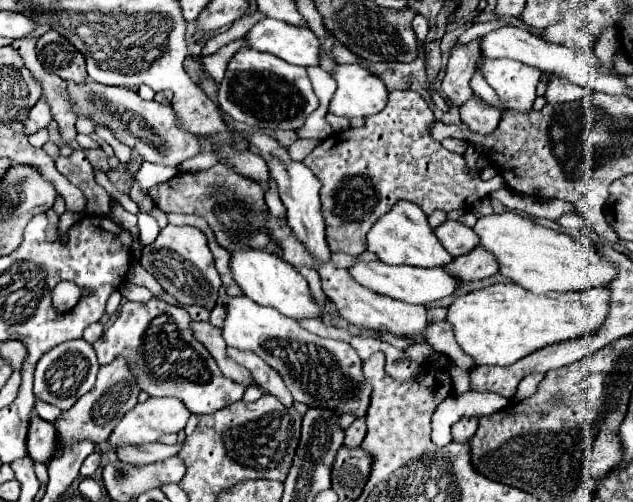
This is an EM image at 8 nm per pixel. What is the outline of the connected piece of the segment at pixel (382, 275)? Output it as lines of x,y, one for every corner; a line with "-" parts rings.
356,260
350,268
348,268
350,276
364,288
390,296
394,300
402,300
406,304
428,304
434,300
440,300
444,296
450,296
456,292
458,288
458,280
450,274
444,272
444,268
416,268
416,266
390,266
384,264
380,260
372,260
372,262
362,262

